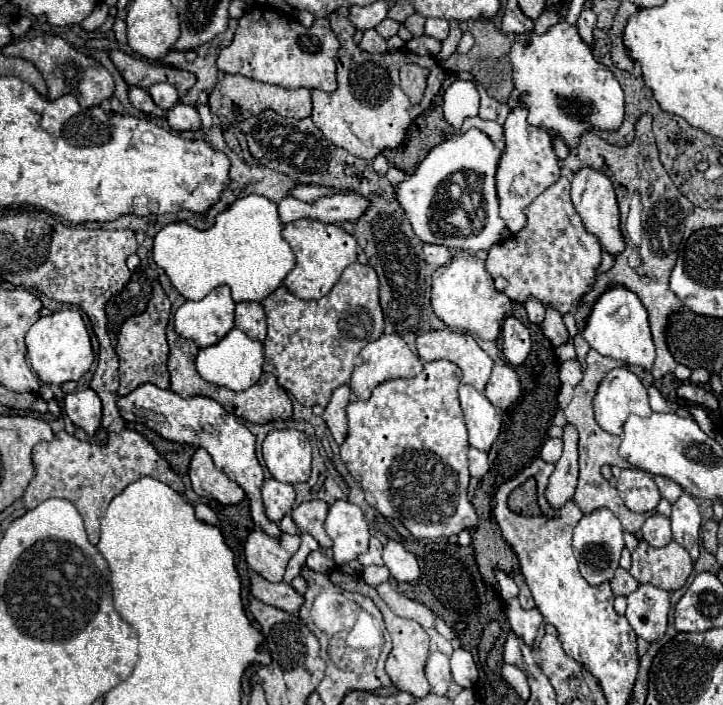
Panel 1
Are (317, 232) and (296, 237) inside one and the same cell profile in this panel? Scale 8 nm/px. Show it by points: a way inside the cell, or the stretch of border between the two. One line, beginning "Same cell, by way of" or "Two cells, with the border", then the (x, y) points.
Same cell, by way of (307, 233)

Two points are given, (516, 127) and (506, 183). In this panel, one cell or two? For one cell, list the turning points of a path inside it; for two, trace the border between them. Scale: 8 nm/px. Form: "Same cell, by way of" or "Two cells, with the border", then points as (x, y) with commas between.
Same cell, by way of (522, 155)

